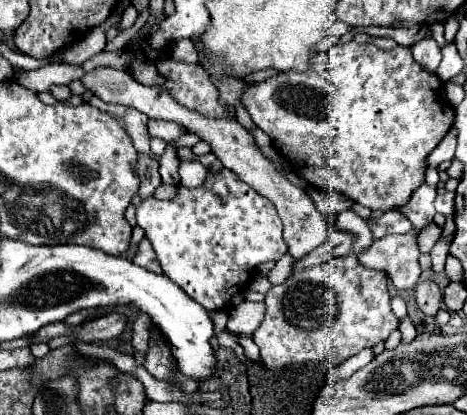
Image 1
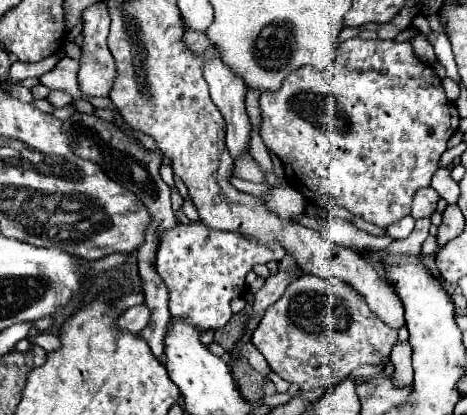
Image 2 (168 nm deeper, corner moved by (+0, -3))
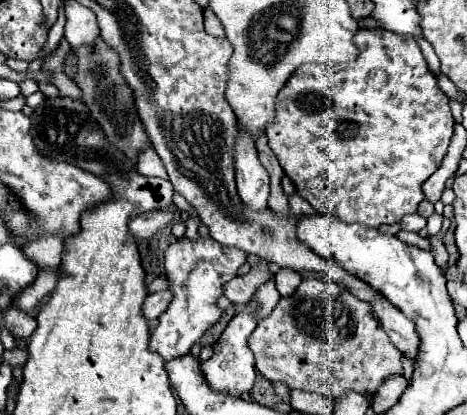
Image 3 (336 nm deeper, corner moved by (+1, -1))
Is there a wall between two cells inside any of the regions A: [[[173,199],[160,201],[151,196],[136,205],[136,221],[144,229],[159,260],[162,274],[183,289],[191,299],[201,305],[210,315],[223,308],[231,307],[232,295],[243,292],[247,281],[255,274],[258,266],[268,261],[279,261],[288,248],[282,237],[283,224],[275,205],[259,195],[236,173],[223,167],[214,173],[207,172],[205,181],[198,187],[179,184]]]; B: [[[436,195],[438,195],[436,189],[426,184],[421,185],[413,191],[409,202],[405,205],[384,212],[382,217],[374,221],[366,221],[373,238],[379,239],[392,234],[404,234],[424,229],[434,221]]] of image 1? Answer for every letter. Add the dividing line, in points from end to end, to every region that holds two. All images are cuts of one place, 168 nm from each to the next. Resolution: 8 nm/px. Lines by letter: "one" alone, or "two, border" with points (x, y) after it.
A: one
B: two, border (394, 209), (398, 210), (414, 229)

